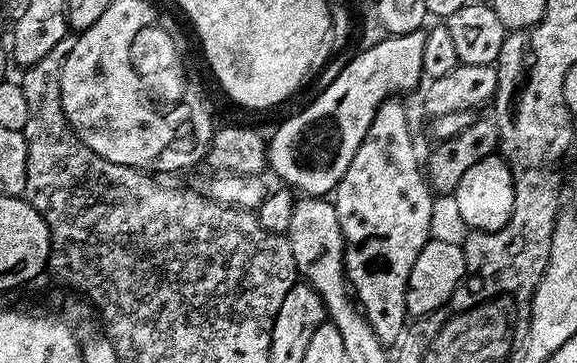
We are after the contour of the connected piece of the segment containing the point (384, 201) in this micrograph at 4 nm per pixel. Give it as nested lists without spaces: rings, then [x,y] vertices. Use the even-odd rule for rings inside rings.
[[[392,97],[380,105],[368,133],[356,151],[356,156],[353,157],[352,163],[345,170],[333,192],[333,202],[344,237],[346,282],[353,292],[353,299],[358,304],[359,310],[384,345],[391,345],[391,342],[394,344],[405,330],[405,324],[409,319],[407,313],[409,273],[413,269],[413,261],[417,261],[417,253],[421,253],[421,249],[433,235],[431,231],[433,192],[421,166],[421,155],[419,159],[418,153],[415,152],[415,143],[411,140],[411,127],[406,119],[407,111],[398,101],[400,101],[398,98]]]

